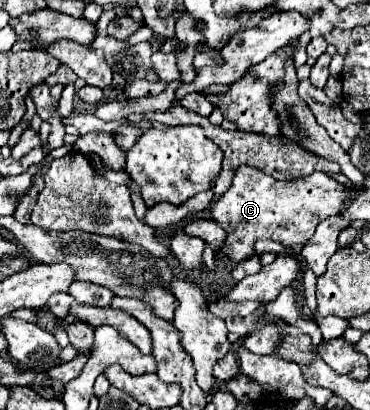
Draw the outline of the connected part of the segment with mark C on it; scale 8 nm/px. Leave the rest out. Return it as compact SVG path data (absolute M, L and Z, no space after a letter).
M241 166L231 188L211 208L211 216L227 232L221 254L241 262L253 256L253 244L257 238L271 238L283 246L305 246L317 224L339 214L347 202L351 202L351 196L345 186L327 178L323 172L315 172L303 180L279 182L261 170Z

